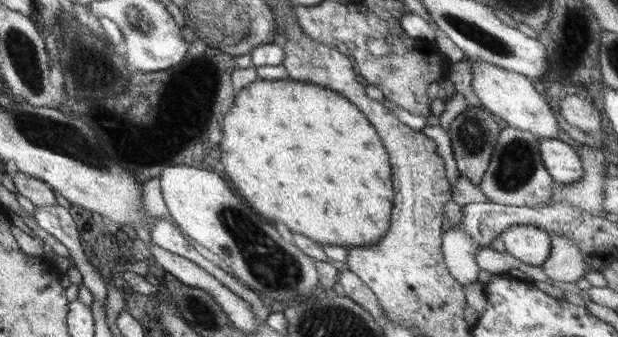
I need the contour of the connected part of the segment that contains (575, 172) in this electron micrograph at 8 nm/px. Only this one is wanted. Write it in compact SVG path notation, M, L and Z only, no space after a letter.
M542 138L538 141L542 163L556 184L566 185L580 181L584 174L582 162L572 146L558 138Z

